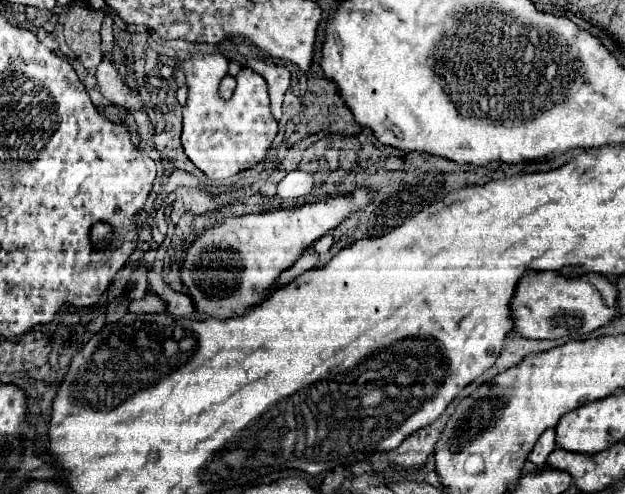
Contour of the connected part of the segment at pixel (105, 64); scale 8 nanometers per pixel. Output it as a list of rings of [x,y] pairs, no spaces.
[[[105,22],[103,34],[101,34],[101,54],[103,60],[97,66],[97,80],[99,88],[105,98],[109,98],[113,104],[125,106],[129,110],[143,110],[141,100],[137,98],[137,92],[133,92],[127,84],[123,84],[123,78],[119,76],[115,68],[115,38],[111,30],[111,22]]]

